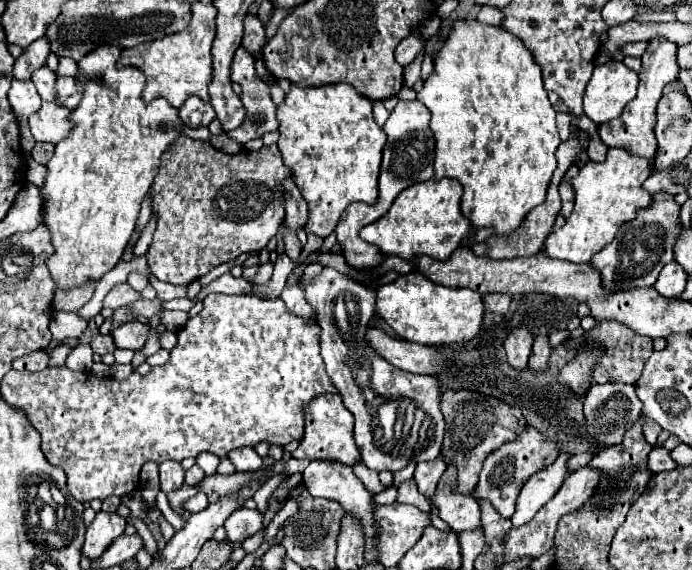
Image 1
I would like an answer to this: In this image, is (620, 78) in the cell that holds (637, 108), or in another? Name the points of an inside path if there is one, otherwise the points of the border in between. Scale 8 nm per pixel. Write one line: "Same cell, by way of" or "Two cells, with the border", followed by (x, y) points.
Two cells, with the border (599, 126), (620, 117), (626, 105), (636, 97), (639, 85), (637, 72)

